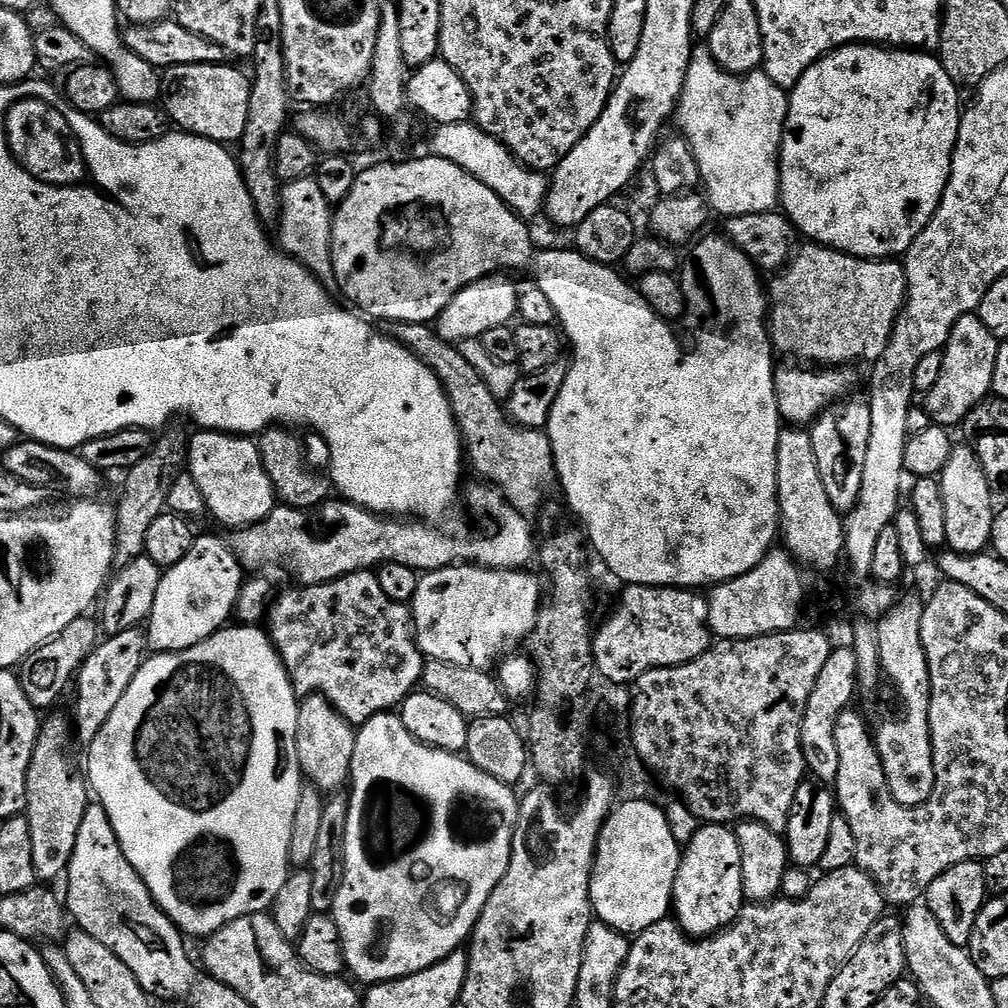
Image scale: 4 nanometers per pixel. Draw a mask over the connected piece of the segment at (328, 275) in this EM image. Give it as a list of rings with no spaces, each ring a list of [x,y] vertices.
[[[304,177],[287,181],[281,187],[280,219],[278,221],[278,239],[281,251],[294,257],[323,284],[335,281],[332,254],[332,217],[334,210],[329,201],[323,197],[315,177]]]

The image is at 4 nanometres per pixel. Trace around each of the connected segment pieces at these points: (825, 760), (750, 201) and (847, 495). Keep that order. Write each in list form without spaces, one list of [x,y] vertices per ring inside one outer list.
[[[852,646],[833,647],[830,658],[822,665],[822,674],[818,674],[818,682],[814,682],[814,691],[810,694],[810,702],[806,702],[806,714],[802,718],[802,754],[804,766],[812,772],[817,781],[824,786],[835,785],[838,774],[838,751],[834,740],[835,722],[838,716],[850,708],[852,699],[858,693],[858,660]]]
[[[693,47],[685,86],[676,103],[674,123],[680,127],[679,135],[688,141],[698,162],[709,209],[720,218],[771,212],[780,204],[780,143],[788,117],[788,97],[789,93],[779,88],[763,70],[735,76],[718,66],[707,47]]]
[[[849,395],[833,404],[810,428],[818,474],[822,474],[822,486],[826,486],[830,502],[841,514],[849,513],[859,500],[866,450],[869,449],[871,408],[864,396],[856,395]]]

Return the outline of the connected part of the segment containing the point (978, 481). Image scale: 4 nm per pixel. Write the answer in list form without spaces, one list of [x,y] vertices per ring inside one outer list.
[[[970,446],[953,447],[950,462],[940,471],[939,482],[942,486],[942,507],[946,513],[945,545],[958,554],[978,554],[985,551],[992,542],[992,523],[996,520],[997,505],[992,505],[993,485],[989,484],[986,474]]]

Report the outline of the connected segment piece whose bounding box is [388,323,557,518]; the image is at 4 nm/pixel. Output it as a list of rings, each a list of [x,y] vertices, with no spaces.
[[[391,323],[388,332],[440,379],[456,425],[460,428],[460,439],[467,459],[480,475],[477,477],[499,488],[514,510],[526,517],[535,517],[548,491],[557,483],[554,450],[547,431],[514,423],[505,405],[493,394],[490,386],[486,386],[482,374],[478,374],[478,370],[474,370],[474,366],[462,358],[457,345],[442,339],[431,325]]]

